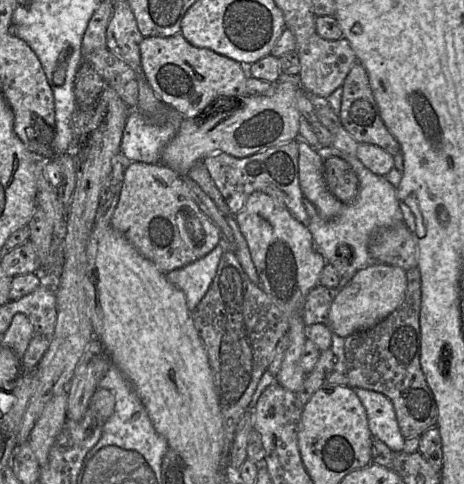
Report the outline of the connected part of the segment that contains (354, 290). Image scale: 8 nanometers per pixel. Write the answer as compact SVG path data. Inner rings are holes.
M374 263L363 268L333 299L327 325L332 333L342 338L369 329L388 317L402 303L406 288L406 271L398 266Z

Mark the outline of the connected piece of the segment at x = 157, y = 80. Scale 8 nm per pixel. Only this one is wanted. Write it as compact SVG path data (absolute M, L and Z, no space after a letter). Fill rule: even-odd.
M181 32L171 37L144 37L139 50L142 70L155 95L184 118L200 116L196 119L202 120L203 115L215 114L220 108L235 109L241 97L248 96L247 77L239 62L210 49L194 47Z

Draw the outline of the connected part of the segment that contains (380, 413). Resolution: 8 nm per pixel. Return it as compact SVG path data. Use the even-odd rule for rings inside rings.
M351 388L364 406L373 438L382 441L393 452L403 451L405 438L400 432L392 402L382 393Z

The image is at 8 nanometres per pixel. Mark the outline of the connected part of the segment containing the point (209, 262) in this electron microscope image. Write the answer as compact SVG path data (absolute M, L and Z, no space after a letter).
M220 242L202 258L165 274L171 284L184 292L191 312L208 291L220 258L226 250L226 246Z

